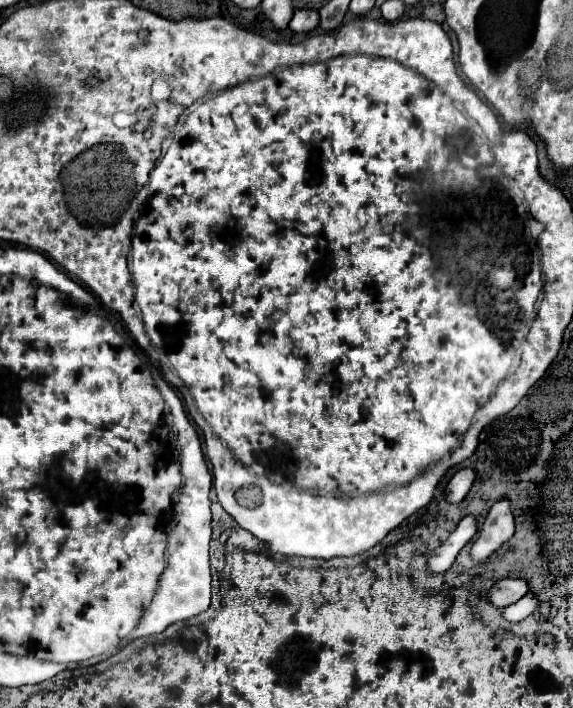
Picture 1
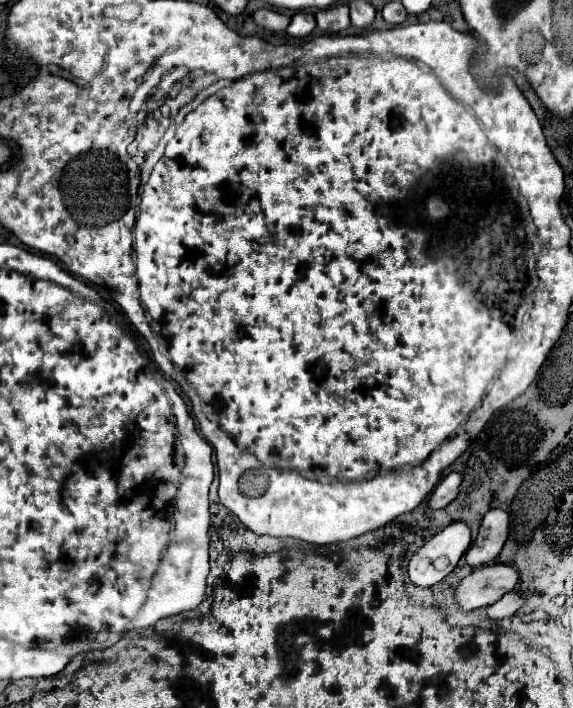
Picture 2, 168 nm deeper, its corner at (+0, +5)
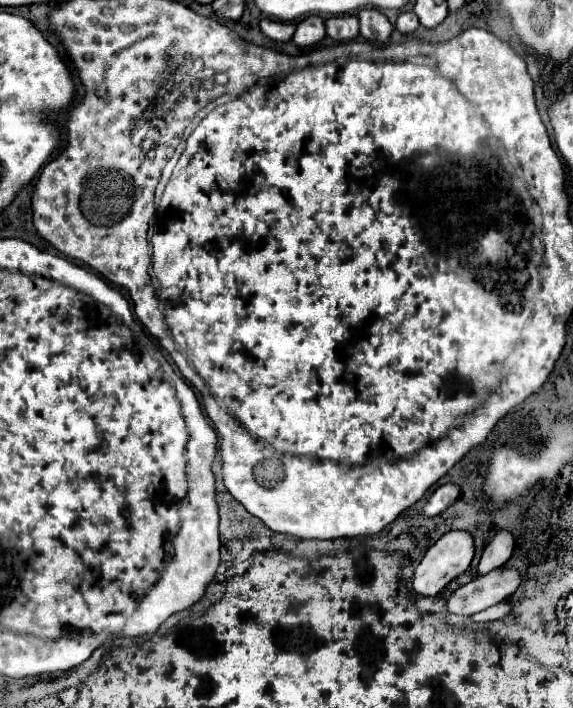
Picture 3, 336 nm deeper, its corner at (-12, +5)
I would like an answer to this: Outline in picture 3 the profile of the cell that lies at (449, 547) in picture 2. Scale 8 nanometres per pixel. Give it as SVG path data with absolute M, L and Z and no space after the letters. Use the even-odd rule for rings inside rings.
M448 531L424 555L414 571L414 589L420 595L438 595L452 579L462 575L474 557L470 531Z

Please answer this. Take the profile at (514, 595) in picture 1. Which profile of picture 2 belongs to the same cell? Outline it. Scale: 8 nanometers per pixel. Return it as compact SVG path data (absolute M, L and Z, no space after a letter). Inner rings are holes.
M494 563L474 569L456 587L456 603L460 611L480 609L484 605L496 603L500 597L510 593L518 583L518 573L510 565Z

